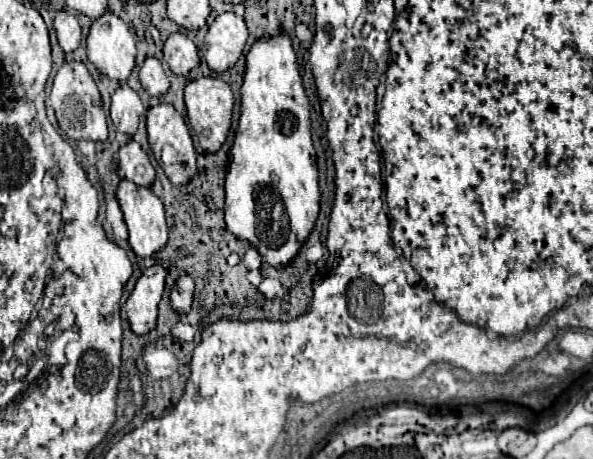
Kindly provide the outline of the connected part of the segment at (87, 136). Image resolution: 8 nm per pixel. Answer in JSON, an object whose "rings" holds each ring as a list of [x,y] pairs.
{"rings":[[[66,61],[52,83],[50,91],[50,103],[56,111],[56,119],[60,129],[72,139],[72,141],[106,141],[108,139],[108,125],[106,115],[102,111],[100,91],[88,73],[88,69],[78,61]]]}

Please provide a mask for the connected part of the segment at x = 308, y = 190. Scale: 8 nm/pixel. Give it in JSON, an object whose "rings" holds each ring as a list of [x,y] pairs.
{"rings":[[[280,31],[274,39],[258,39],[246,55],[246,73],[241,93],[241,116],[234,145],[230,149],[230,163],[226,173],[226,229],[240,241],[258,249],[262,261],[272,267],[286,267],[300,251],[302,243],[314,229],[320,210],[320,189],[316,151],[310,137],[308,97],[298,73],[296,53],[288,35]]]}

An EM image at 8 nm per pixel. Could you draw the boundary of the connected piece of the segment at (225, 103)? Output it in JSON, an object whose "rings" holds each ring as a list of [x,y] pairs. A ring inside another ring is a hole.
{"rings":[[[200,77],[200,79],[194,79],[184,89],[184,101],[186,101],[188,121],[190,121],[192,129],[194,129],[194,133],[198,135],[200,147],[206,153],[220,151],[220,147],[224,145],[224,141],[228,137],[228,131],[230,131],[232,107],[234,107],[234,97],[232,97],[232,91],[230,91],[228,83],[224,83],[218,77]]]}

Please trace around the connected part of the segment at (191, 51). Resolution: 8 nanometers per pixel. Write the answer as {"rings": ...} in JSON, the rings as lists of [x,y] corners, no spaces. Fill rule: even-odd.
{"rings":[[[174,33],[164,43],[164,61],[174,75],[188,75],[198,65],[196,45],[182,33]]]}

